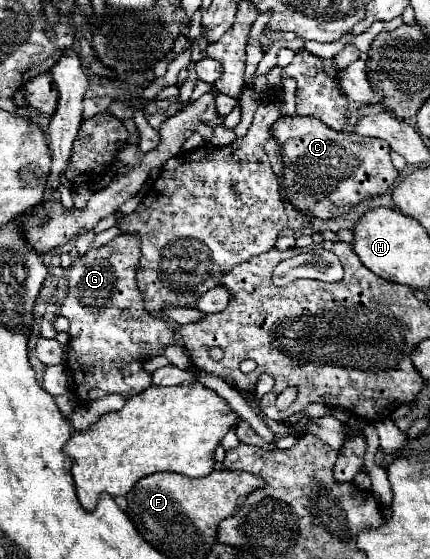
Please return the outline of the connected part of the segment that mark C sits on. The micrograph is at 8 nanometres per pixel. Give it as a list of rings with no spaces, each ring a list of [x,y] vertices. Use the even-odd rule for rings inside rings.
[[[281,116],[271,124],[271,136],[281,148],[281,200],[309,218],[339,218],[359,202],[387,194],[399,178],[385,140],[335,132],[315,116]]]

